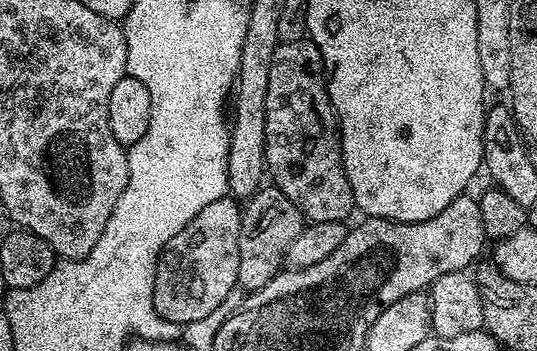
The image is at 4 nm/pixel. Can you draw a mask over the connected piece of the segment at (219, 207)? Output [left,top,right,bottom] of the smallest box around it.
[153,197,242,328]

